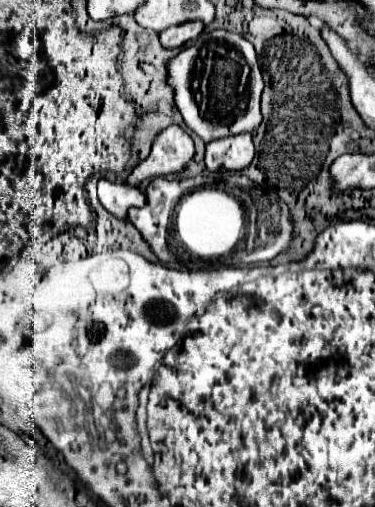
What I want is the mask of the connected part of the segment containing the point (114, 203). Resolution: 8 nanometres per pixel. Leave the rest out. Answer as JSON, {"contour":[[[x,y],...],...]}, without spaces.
{"contour":[[[100,178],[98,182],[98,198],[102,206],[112,212],[114,216],[126,218],[128,210],[132,206],[142,208],[146,204],[146,196],[140,192],[138,186],[132,186],[128,182],[112,182],[108,178]]]}

